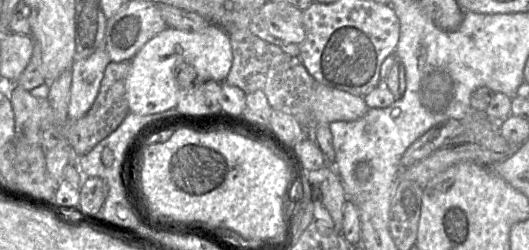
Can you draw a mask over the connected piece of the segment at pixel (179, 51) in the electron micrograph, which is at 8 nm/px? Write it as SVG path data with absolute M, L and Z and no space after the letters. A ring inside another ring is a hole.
M210 24L198 32L189 32L167 27L149 40L131 59L131 67L125 81L126 97L131 113L146 116L173 109L178 102L199 85L191 81L179 84L174 70L182 63L192 65L197 74L197 83L213 80L225 82L233 63L229 34Z

